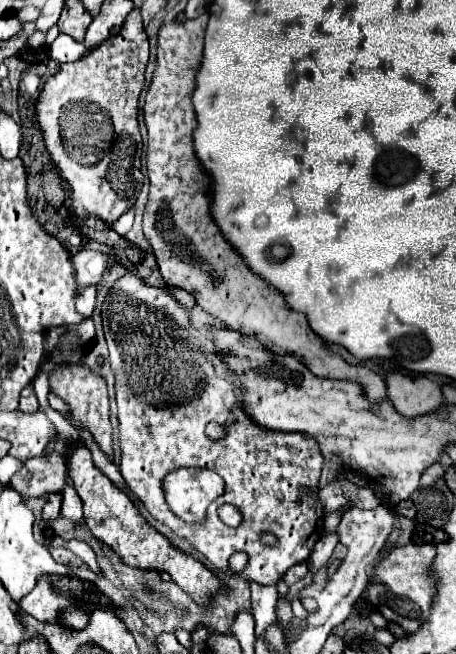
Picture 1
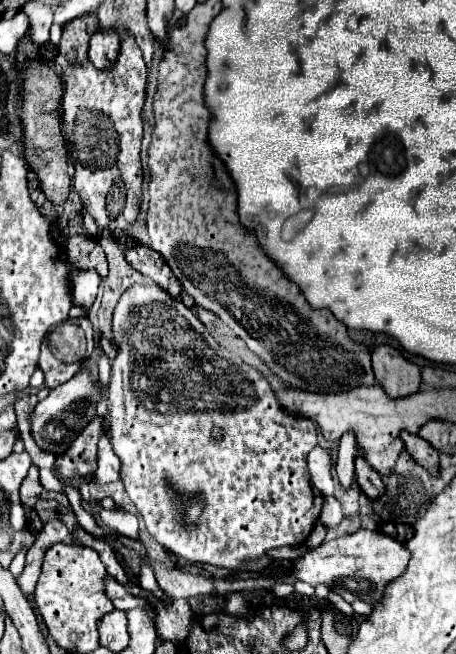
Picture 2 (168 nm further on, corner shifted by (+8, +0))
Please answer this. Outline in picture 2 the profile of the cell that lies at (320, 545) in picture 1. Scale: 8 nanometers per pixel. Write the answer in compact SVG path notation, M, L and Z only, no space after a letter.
M334 496L325 497L319 520L327 527L327 530L338 526L343 518L341 504L338 500Z

